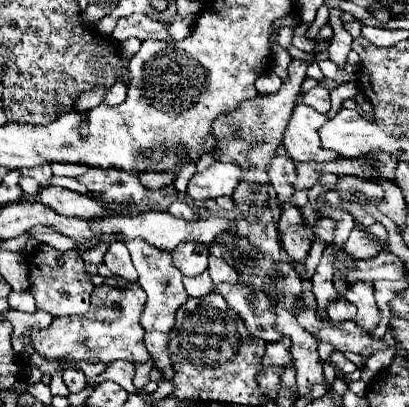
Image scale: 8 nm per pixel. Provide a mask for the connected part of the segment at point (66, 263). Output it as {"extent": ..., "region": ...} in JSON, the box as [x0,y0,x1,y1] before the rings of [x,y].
{"extent":[29,244,93,316],"region":[[[41,244],[31,258],[29,264],[29,278],[31,278],[31,288],[29,292],[35,296],[37,308],[53,314],[53,316],[65,316],[65,314],[87,314],[91,306],[91,292],[93,284],[91,278],[85,274],[85,262],[79,258],[75,250],[59,252],[47,244]]]}

